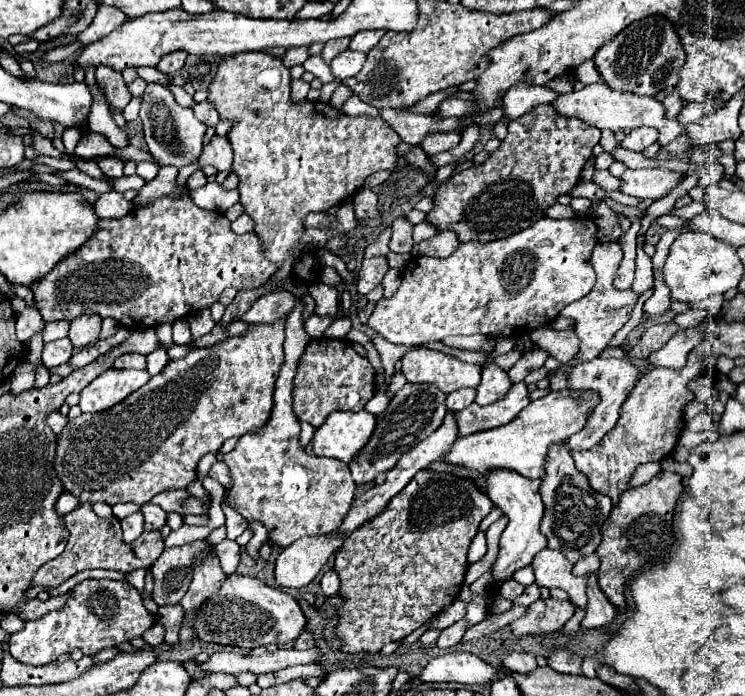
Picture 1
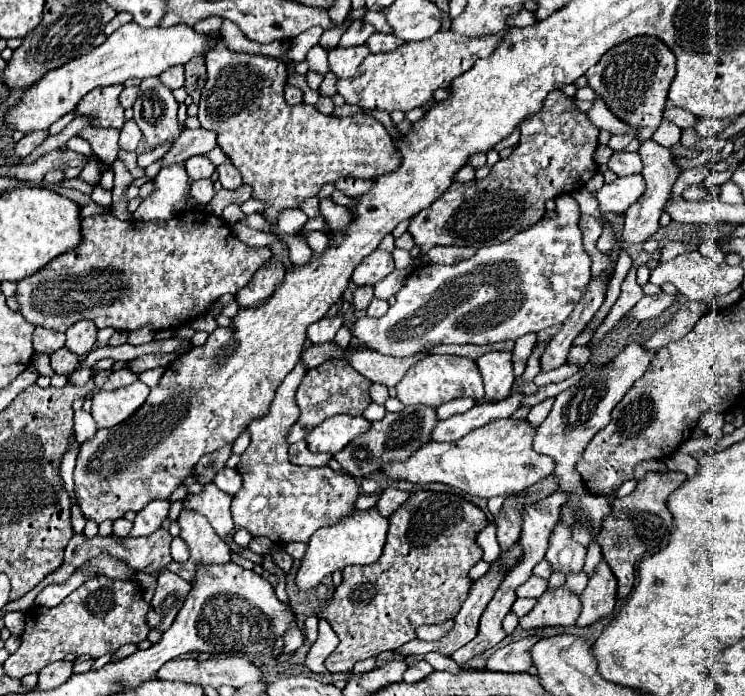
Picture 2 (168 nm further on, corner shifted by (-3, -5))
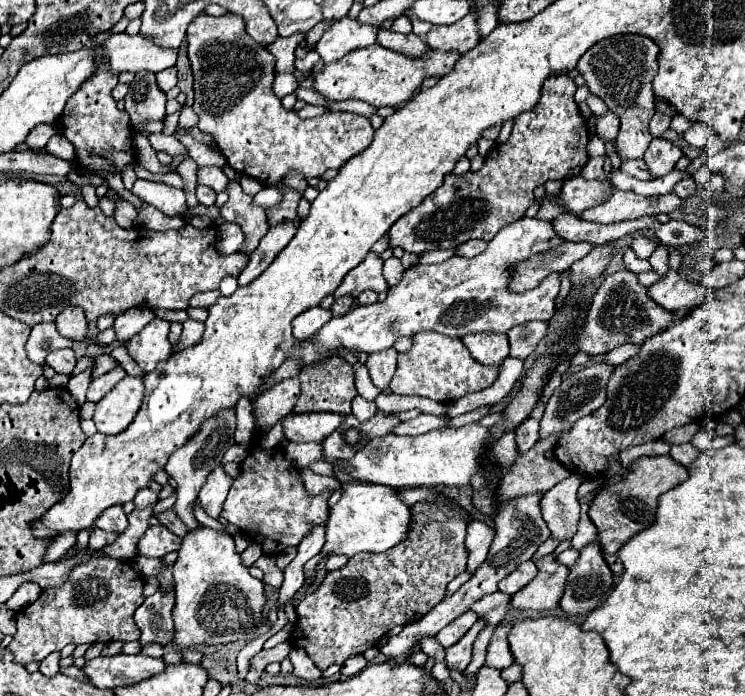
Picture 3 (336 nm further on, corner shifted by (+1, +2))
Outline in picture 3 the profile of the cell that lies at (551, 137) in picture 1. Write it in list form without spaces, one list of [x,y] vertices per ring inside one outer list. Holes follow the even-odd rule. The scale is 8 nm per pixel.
[[[560,74],[544,80],[544,86],[540,90],[538,104],[514,118],[514,128],[510,138],[504,144],[496,144],[490,154],[484,160],[484,166],[478,172],[466,172],[464,176],[448,174],[444,178],[444,184],[432,192],[422,204],[418,204],[414,210],[404,214],[400,220],[394,222],[394,226],[388,230],[388,248],[400,246],[406,252],[422,254],[426,250],[436,248],[454,248],[462,242],[468,242],[472,238],[490,242],[500,228],[520,220],[530,204],[534,204],[534,188],[540,184],[546,184],[548,180],[568,180],[572,176],[578,176],[582,166],[588,162],[586,144],[590,140],[590,130],[586,124],[586,118],[580,114],[578,104],[574,102],[576,84],[572,78]]]

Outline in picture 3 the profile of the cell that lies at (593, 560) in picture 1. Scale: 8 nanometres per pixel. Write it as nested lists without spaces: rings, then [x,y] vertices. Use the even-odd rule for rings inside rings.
[[[586,498],[580,500],[580,508],[582,508],[582,512],[580,512],[580,522],[578,522],[578,532],[572,538],[572,546],[576,550],[580,550],[588,542],[596,540],[596,528],[594,528],[594,524],[588,518],[588,502],[586,502]]]

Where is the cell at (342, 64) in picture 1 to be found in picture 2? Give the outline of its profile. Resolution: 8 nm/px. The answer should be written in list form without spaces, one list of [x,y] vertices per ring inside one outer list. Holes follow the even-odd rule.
[[[358,45],[358,47],[336,47],[328,53],[328,61],[330,61],[330,71],[336,73],[338,79],[352,79],[356,75],[356,69],[360,67],[360,63],[364,61],[364,57],[368,55],[368,47],[366,45]]]

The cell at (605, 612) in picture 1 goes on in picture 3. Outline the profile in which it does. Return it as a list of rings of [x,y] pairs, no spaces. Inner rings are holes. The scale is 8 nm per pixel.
[[[598,540],[580,550],[580,556],[566,578],[560,606],[566,614],[588,614],[604,602],[614,584],[614,576],[602,558]]]

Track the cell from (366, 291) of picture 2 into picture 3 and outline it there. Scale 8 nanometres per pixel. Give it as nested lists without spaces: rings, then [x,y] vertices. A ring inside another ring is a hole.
[[[344,296],[344,298],[334,300],[334,304],[330,306],[330,312],[332,316],[344,316],[352,306],[354,306],[354,300],[350,296]]]

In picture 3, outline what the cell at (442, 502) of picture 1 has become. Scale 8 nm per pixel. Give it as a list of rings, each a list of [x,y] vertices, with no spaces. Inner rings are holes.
[[[418,502],[412,506],[412,516],[414,516],[412,532],[408,540],[400,542],[398,546],[382,554],[364,552],[364,554],[352,556],[344,568],[328,572],[322,584],[312,594],[306,594],[304,600],[296,606],[298,620],[288,642],[292,648],[304,648],[306,654],[320,670],[326,670],[332,664],[342,666],[344,660],[348,660],[350,656],[364,654],[364,650],[376,646],[378,640],[398,624],[404,626],[420,620],[444,598],[448,582],[452,582],[460,572],[466,570],[466,558],[468,558],[468,552],[464,546],[466,524],[468,524],[466,510],[462,508],[452,510],[442,502],[436,502],[436,504]]]

